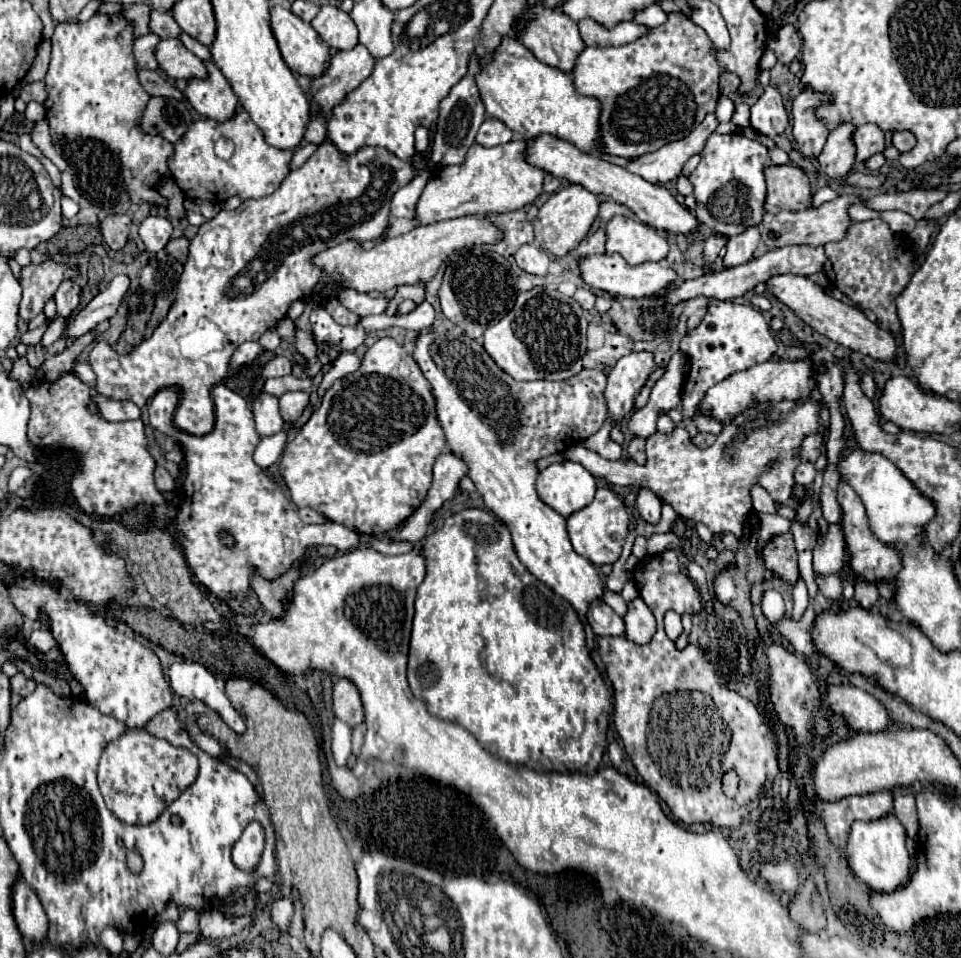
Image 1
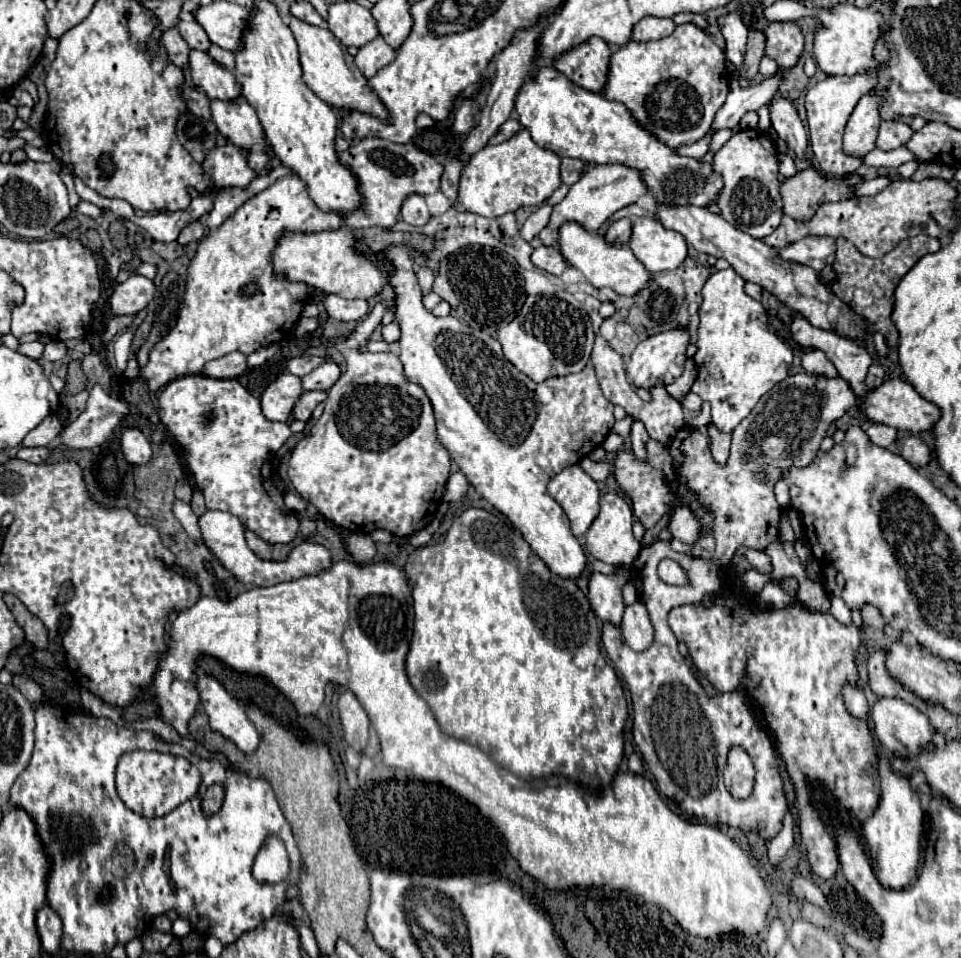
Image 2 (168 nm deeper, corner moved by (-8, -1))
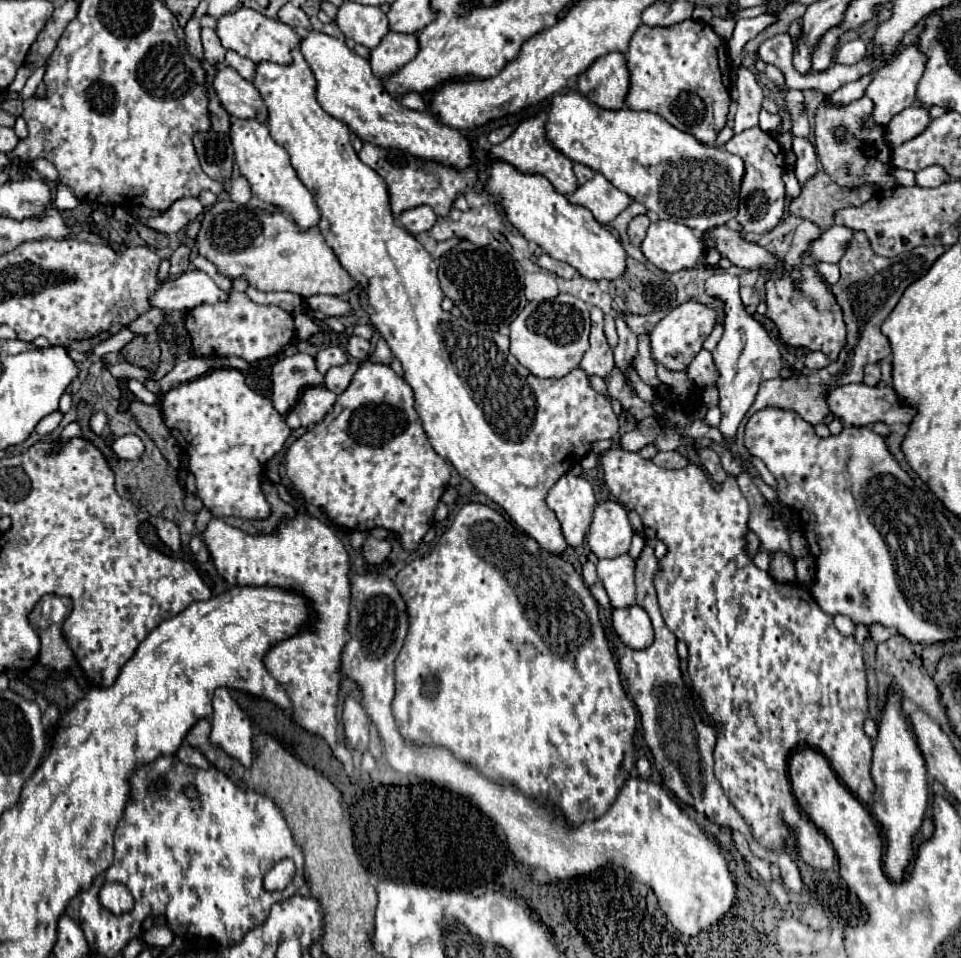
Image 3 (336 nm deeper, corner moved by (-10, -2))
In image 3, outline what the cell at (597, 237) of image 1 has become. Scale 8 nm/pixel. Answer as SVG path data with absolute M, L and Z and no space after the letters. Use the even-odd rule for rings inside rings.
M637 216L637 218L633 218L631 222L629 222L629 238L631 238L631 242L633 244L641 244L643 242L643 238L645 238L645 234L647 234L647 228L649 228L649 224L651 224L651 220L649 220L649 216Z

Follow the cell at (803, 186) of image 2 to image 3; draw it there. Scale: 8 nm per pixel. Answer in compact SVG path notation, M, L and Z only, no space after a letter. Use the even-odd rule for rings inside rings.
M817 172L803 188L799 198L791 200L791 214L815 222L827 230L835 222L835 212L847 206L861 206L873 196L869 186L857 190L839 188L825 172Z

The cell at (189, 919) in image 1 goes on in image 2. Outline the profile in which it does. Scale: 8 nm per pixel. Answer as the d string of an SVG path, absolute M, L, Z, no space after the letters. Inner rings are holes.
M177 917L177 919L175 919L175 923L173 923L171 933L173 933L175 937L179 937L179 939L187 937L187 935L191 933L191 921L189 921L189 919L185 919L185 917Z

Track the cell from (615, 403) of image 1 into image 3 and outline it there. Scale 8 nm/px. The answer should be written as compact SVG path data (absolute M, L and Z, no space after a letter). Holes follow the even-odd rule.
M689 298L681 306L673 308L663 320L657 322L657 326L651 332L651 350L653 350L653 360L661 362L669 370L687 370L691 360L697 356L697 352L703 348L703 342L711 334L711 330L717 324L717 310L711 306Z

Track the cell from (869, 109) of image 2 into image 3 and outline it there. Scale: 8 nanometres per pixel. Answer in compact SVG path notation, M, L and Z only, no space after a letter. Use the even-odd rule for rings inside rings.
M911 44L897 58L893 58L889 64L875 70L873 80L865 88L865 96L869 96L873 100L873 104L875 104L873 118L869 122L885 126L895 114L899 114L901 110L915 104L915 100L917 100L917 84L919 84L919 80L921 80L921 76L925 72L925 64L927 64L927 56L919 50L917 44Z

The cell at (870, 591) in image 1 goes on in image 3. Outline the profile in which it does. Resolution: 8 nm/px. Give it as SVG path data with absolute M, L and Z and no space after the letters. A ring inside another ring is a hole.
M871 624L869 626L869 636L871 636L871 640L875 640L879 644L879 642L885 642L891 636L891 630L881 626L881 624Z

